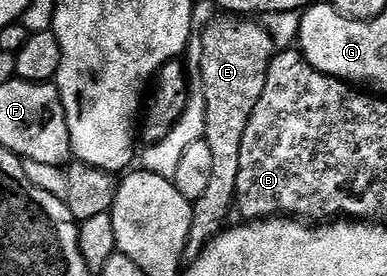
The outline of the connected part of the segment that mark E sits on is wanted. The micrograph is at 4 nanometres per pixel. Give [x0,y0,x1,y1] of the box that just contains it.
[186,16,276,256]

